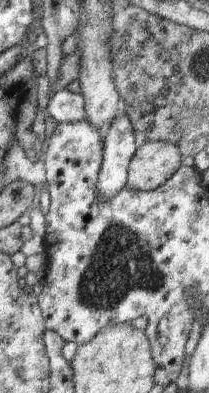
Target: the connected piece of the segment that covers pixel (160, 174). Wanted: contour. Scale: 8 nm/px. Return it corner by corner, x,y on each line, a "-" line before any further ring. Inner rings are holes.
146,140
130,160
126,184
140,191
152,191
165,184
180,166
181,155
176,144

